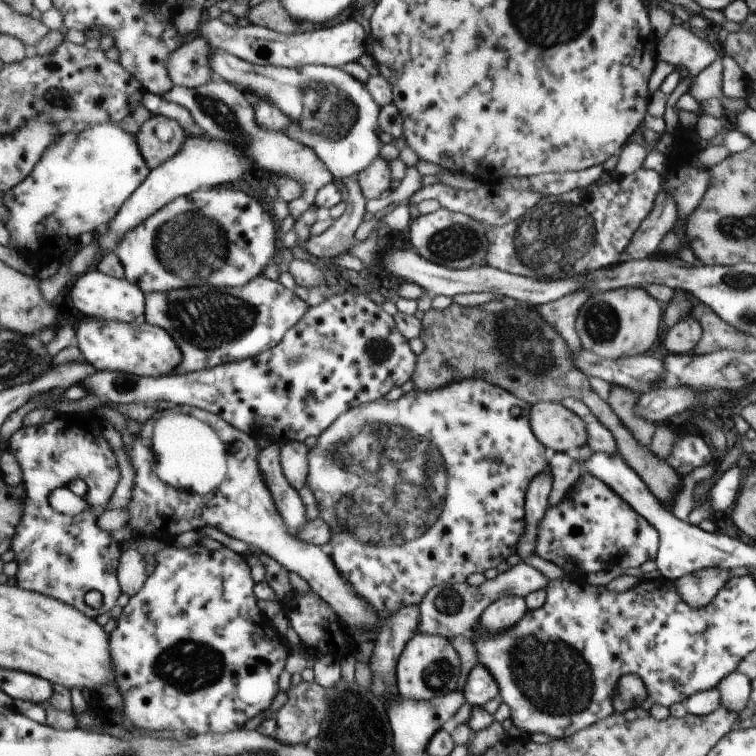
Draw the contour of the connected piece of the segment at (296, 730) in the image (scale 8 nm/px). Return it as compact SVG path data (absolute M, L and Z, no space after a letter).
M314 681L289 684L285 690L286 702L275 711L277 742L305 745L319 734L325 716L325 689Z

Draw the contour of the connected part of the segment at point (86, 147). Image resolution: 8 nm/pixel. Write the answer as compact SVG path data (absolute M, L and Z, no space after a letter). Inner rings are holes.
M105 123L88 126L78 133L71 131L61 135L61 140L41 164L29 174L20 185L6 192L3 204L9 209L9 219L5 226L10 232L11 247L20 254L29 265L39 272L53 262L65 260L83 233L93 234L121 212L125 202L149 178L151 170L140 152L136 136L123 130L118 124Z

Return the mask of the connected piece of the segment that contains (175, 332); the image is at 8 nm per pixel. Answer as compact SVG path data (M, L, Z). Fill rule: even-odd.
M261 275L243 286L225 290L205 285L148 294L144 317L148 323L164 328L176 339L185 360L175 373L185 374L256 357L283 340L284 334L306 312L307 304L291 289ZM229 316L237 316L237 324L233 324Z

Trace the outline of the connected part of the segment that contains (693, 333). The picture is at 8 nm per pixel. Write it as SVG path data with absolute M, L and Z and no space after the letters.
M691 315L676 322L665 334L663 346L671 354L687 355L701 336L701 326Z

